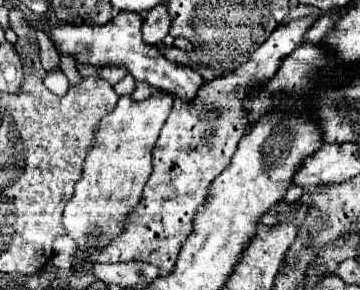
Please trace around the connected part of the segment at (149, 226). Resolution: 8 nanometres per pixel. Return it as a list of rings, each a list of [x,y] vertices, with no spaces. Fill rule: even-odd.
[[[304,16],[288,24],[280,24],[276,32],[272,32],[272,36],[256,52],[252,52],[252,58],[248,62],[240,64],[234,72],[222,78],[206,82],[196,102],[184,104],[180,102],[180,98],[176,98],[166,126],[162,128],[162,134],[152,150],[152,174],[144,186],[140,202],[132,210],[132,216],[128,216],[128,224],[124,224],[124,232],[120,232],[120,236],[116,236],[112,244],[98,249],[98,230],[96,227],[90,229],[87,236],[89,250],[86,256],[90,264],[142,260],[158,266],[162,274],[172,272],[184,240],[192,234],[194,216],[198,208],[206,204],[212,180],[224,168],[228,168],[240,138],[244,136],[244,128],[248,122],[246,112],[242,110],[246,90],[254,88],[256,84],[264,84],[270,76],[274,76],[280,60],[302,44],[304,34],[316,20],[316,16]],[[202,108],[218,108],[222,116],[206,118]]]

